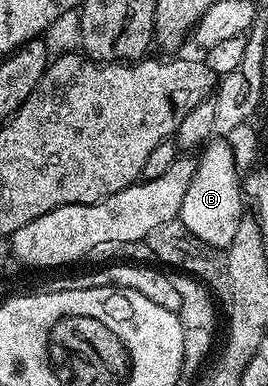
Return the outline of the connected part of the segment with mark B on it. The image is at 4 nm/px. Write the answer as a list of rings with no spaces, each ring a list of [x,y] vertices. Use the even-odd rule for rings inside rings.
[[[217,136],[206,142],[201,153],[187,196],[183,196],[179,221],[203,245],[227,248],[231,240],[235,240],[235,231],[243,217],[243,174],[235,162],[231,144],[224,137]]]

